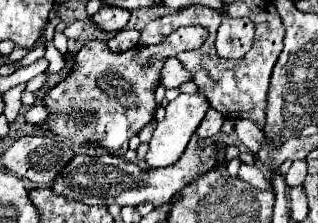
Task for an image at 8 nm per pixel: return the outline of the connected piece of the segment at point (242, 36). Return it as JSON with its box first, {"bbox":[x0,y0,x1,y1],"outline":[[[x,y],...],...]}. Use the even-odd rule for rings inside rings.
{"bbox":[216,19,254,59],"outline":[[[222,19],[222,25],[218,27],[216,35],[216,49],[222,57],[238,59],[242,57],[250,47],[254,39],[254,23],[250,19]]]}

